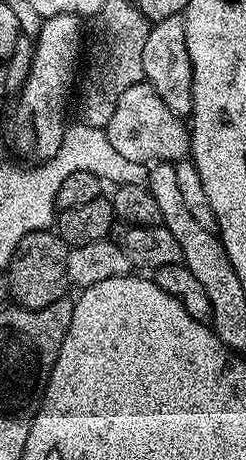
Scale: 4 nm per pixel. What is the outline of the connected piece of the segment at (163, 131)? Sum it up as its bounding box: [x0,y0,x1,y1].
[104,80,189,164]

